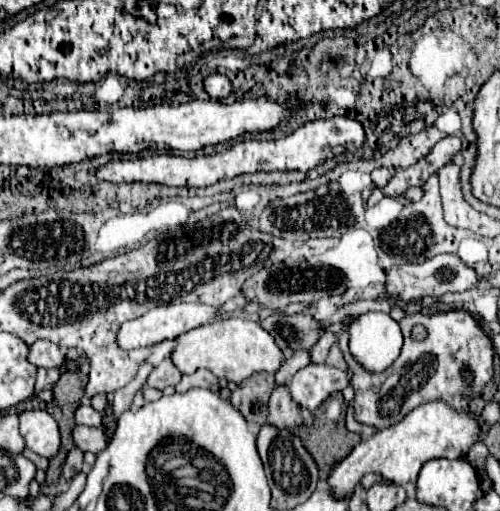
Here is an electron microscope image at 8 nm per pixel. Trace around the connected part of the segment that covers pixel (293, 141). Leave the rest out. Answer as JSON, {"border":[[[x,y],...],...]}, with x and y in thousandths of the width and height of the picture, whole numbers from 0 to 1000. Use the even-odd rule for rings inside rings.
{"border":[[[666,227],[654,235],[630,235],[598,247],[586,262],[562,274],[490,274],[470,282],[466,290],[402,309],[366,309],[346,301],[314,301],[286,313],[246,313],[218,317],[198,329],[198,348],[214,356],[310,356],[330,364],[418,364],[438,352],[470,348],[494,337],[550,337],[550,333],[598,333],[614,337],[650,313],[686,301],[710,297],[730,278],[726,243],[690,227]]]}

